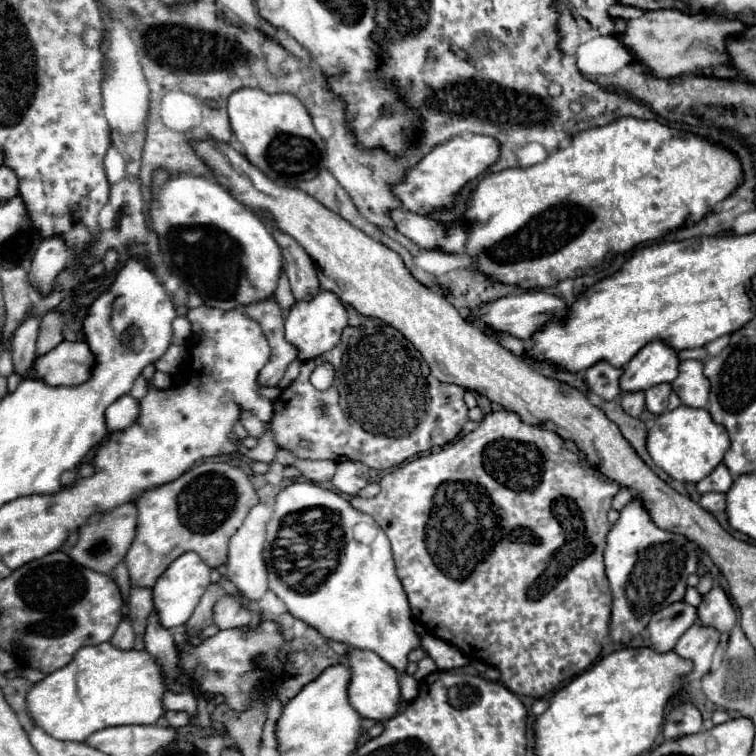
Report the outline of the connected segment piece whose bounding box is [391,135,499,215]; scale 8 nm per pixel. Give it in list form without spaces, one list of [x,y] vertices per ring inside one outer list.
[[[487,135],[453,137],[441,145],[435,145],[423,159],[419,159],[415,167],[409,167],[403,173],[403,179],[391,187],[391,191],[401,201],[403,209],[427,215],[435,209],[451,207],[453,197],[459,193],[459,189],[469,179],[489,169],[489,165],[495,163],[497,157],[499,157],[499,147],[493,137],[487,137]]]

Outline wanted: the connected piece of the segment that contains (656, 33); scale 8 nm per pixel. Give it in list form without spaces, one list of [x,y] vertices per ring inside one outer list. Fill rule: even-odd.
[[[677,9],[663,11],[645,11],[637,19],[625,19],[625,31],[617,33],[617,39],[631,51],[637,63],[645,67],[653,77],[679,77],[693,73],[695,69],[715,67],[729,63],[725,51],[725,37],[741,33],[747,27],[737,19],[727,19],[721,15],[685,15]]]

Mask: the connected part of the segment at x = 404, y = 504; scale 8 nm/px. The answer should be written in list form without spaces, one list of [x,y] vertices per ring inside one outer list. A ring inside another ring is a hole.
[[[497,409],[497,411],[485,413],[479,427],[467,433],[465,437],[461,437],[459,441],[443,447],[437,453],[417,457],[405,463],[403,467],[395,469],[393,473],[383,475],[381,493],[377,497],[373,499],[351,497],[351,505],[361,513],[371,515],[375,523],[381,525],[383,531],[387,533],[393,547],[397,575],[409,597],[409,605],[415,621],[421,623],[427,633],[455,645],[461,653],[465,653],[467,659],[483,661],[491,667],[497,667],[501,671],[501,683],[509,691],[537,699],[557,689],[559,683],[565,683],[575,675],[583,673],[587,667],[591,667],[601,653],[601,641],[609,635],[611,593],[609,593],[609,581],[605,577],[603,551],[605,551],[607,533],[611,529],[607,521],[607,513],[611,509],[611,501],[617,495],[617,491],[619,491],[619,485],[603,477],[597,477],[597,471],[593,469],[593,465],[587,465],[585,457],[577,451],[577,447],[571,441],[563,441],[553,431],[545,431],[523,423],[513,411]],[[527,529],[533,531],[537,537],[527,537]]]

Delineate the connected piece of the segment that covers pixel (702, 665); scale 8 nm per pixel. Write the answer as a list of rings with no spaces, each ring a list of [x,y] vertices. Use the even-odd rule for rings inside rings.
[[[695,623],[691,629],[685,631],[685,635],[679,639],[679,643],[673,647],[673,651],[683,657],[689,659],[693,663],[693,669],[685,675],[687,681],[699,681],[705,673],[709,673],[711,667],[711,659],[715,649],[719,647],[719,633],[709,629],[709,627],[701,627],[699,623]]]

